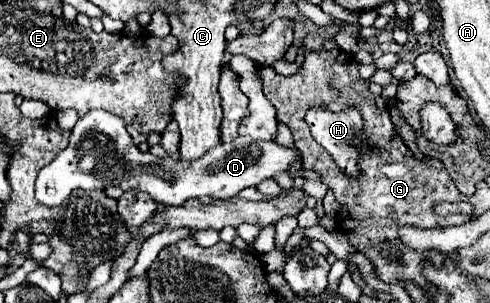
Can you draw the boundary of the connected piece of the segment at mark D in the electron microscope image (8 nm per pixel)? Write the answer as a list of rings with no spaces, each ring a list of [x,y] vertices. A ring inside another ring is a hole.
[[[92,110],[78,118],[68,148],[40,170],[36,180],[36,198],[40,204],[54,208],[64,200],[64,196],[70,196],[74,188],[94,190],[106,186],[150,192],[150,196],[154,196],[154,200],[162,206],[178,206],[188,198],[204,196],[204,192],[214,192],[214,198],[232,198],[252,184],[260,184],[268,178],[274,180],[280,172],[284,172],[282,168],[290,168],[300,156],[302,154],[298,150],[280,146],[278,142],[256,142],[240,136],[230,144],[218,144],[218,148],[206,152],[202,160],[196,160],[190,168],[186,168],[186,164],[178,158],[156,158],[150,152],[140,152],[130,140],[122,118],[104,110]],[[92,140],[98,140],[94,156]]]

